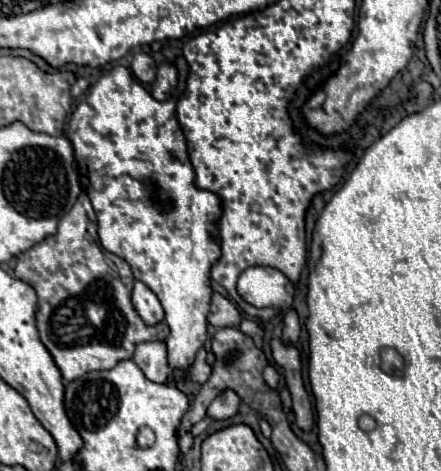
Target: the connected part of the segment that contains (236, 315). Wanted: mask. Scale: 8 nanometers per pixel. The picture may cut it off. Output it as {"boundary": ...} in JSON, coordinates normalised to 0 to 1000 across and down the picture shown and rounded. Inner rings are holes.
{"boundary":[[[481,620],[472,684],[476,684],[485,696],[531,692],[531,688],[544,688],[544,662],[540,662],[540,654],[535,654],[517,633],[508,633],[508,628],[494,624],[494,620]]]}

